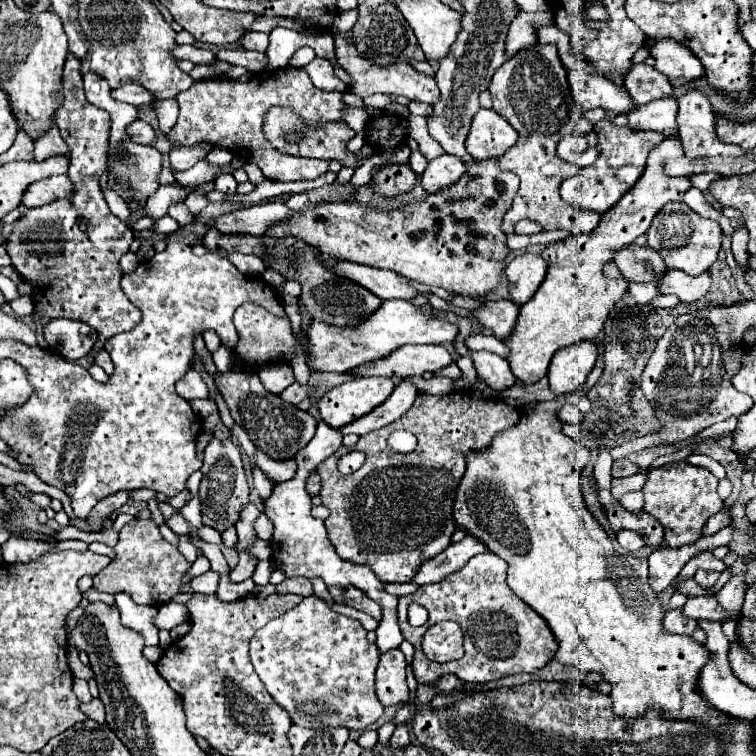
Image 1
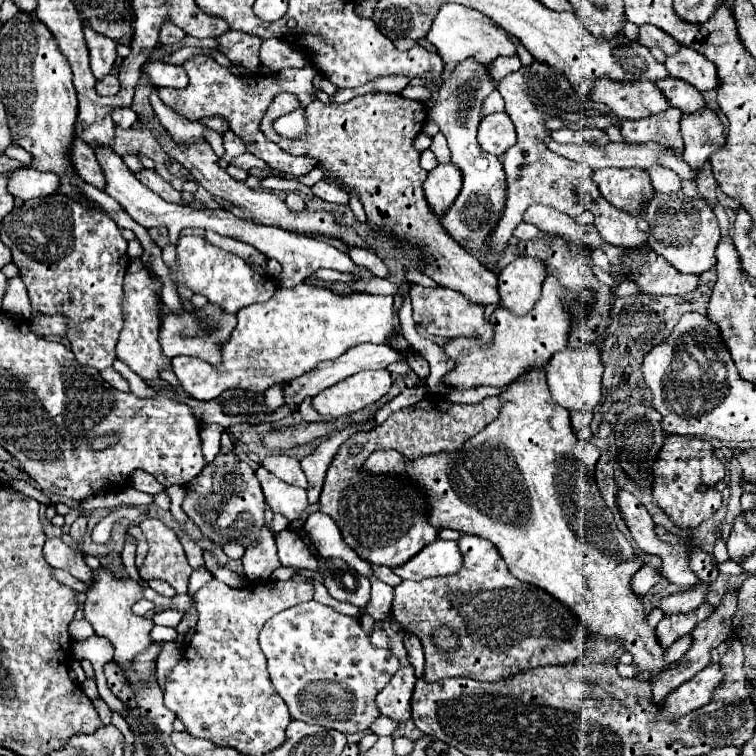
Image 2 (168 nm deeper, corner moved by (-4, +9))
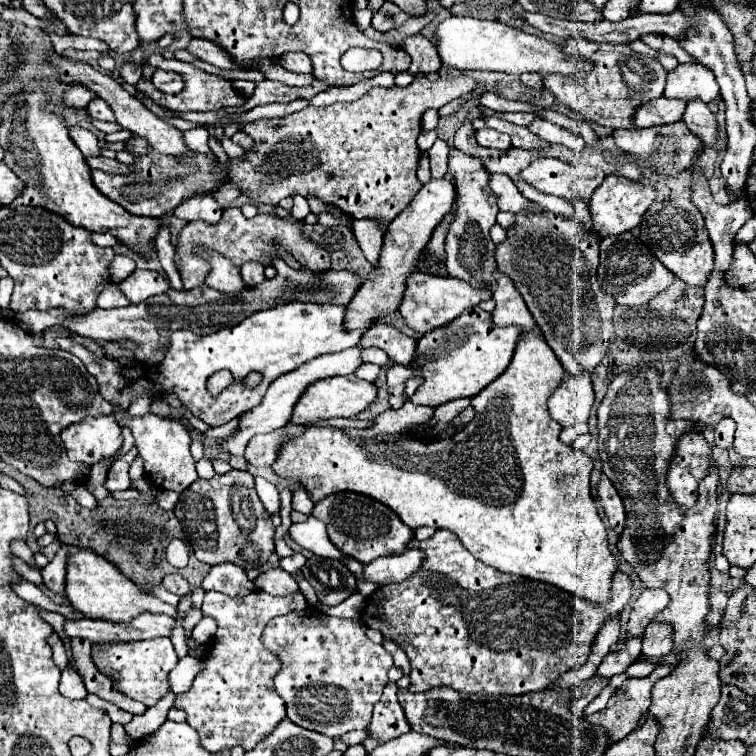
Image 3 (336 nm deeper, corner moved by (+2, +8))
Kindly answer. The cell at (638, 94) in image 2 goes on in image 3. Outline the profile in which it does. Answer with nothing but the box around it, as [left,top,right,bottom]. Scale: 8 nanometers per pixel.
[633,95,685,127]

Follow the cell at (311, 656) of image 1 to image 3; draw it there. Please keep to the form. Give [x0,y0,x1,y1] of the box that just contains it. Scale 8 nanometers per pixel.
[261,607,393,737]

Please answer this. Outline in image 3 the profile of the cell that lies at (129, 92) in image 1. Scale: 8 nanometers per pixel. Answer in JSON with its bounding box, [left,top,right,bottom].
[63,85,97,107]

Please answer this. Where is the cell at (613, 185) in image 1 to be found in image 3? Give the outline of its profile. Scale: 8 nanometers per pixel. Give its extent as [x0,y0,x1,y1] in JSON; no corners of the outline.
[589,175,657,237]

